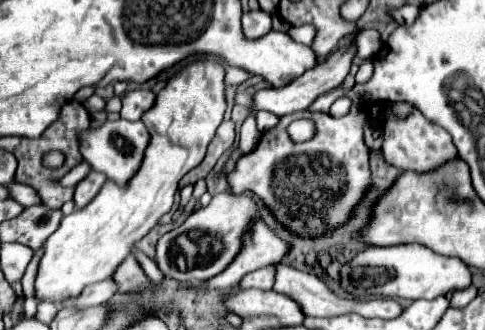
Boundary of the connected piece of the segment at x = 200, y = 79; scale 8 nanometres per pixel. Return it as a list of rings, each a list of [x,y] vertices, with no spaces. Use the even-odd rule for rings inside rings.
[[[199,60],[199,62],[185,66],[179,74],[175,74],[175,78],[171,78],[167,82],[167,86],[157,94],[153,108],[147,110],[141,118],[151,132],[151,142],[149,142],[149,148],[145,150],[145,160],[143,160],[139,172],[131,178],[131,182],[127,186],[117,186],[115,182],[107,180],[93,202],[89,202],[81,210],[75,210],[69,216],[63,216],[59,230],[55,230],[47,238],[43,258],[39,260],[39,268],[37,268],[37,276],[35,276],[35,300],[37,302],[49,300],[53,304],[63,304],[69,298],[77,298],[77,294],[81,294],[81,290],[85,286],[113,276],[117,266],[127,258],[131,246],[137,240],[141,240],[159,222],[159,218],[165,212],[171,210],[179,180],[203,160],[207,144],[211,142],[217,126],[223,120],[225,106],[227,106],[223,78],[225,78],[225,68],[219,62]]]

